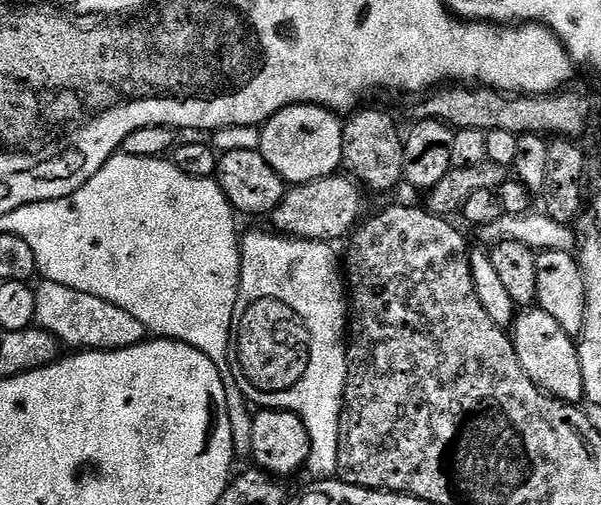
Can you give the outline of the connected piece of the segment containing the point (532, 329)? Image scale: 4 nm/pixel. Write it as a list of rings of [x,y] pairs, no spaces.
[[[525,308],[514,317],[511,327],[513,347],[519,356],[519,364],[531,381],[551,398],[560,402],[577,404],[585,398],[583,368],[579,368],[577,342],[547,311],[540,308]]]

